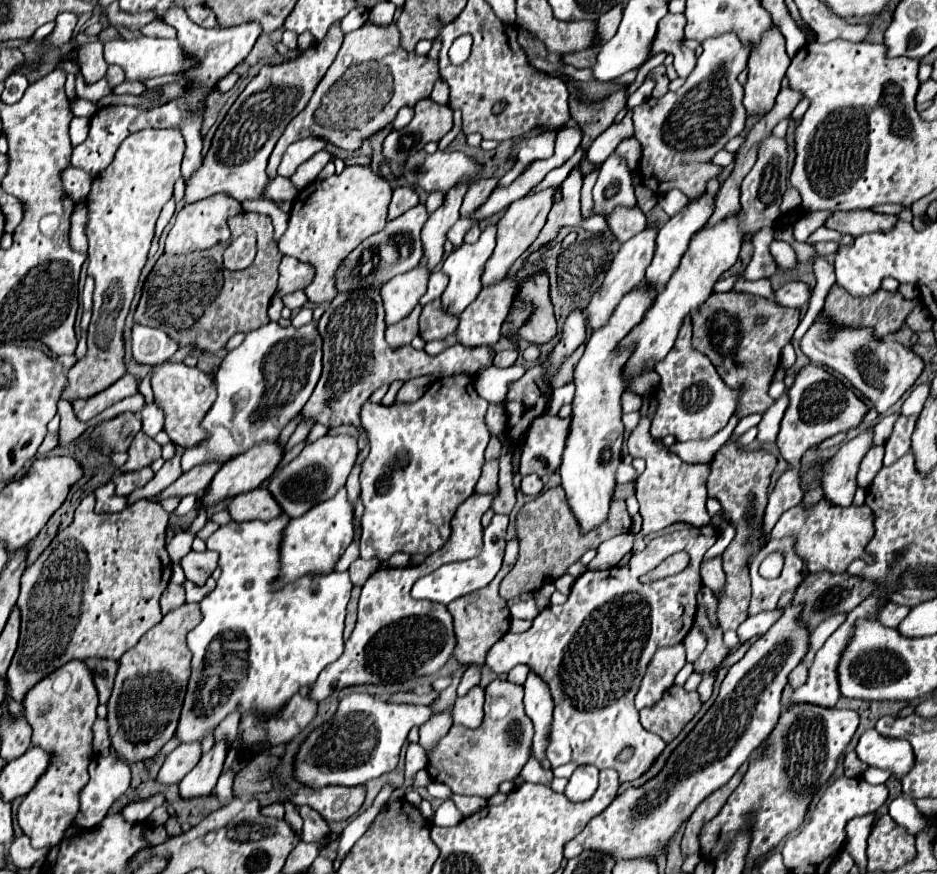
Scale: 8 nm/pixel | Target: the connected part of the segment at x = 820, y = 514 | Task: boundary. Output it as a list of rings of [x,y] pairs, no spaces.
[[[820,501],[816,507],[804,511],[802,505],[796,505],[782,513],[778,523],[774,525],[770,537],[780,539],[786,533],[796,535],[796,553],[808,563],[810,573],[818,571],[834,571],[842,573],[848,569],[848,565],[864,555],[864,547],[874,535],[874,515],[872,509],[862,507],[846,507],[846,511],[838,511],[838,507],[828,507],[828,503]]]

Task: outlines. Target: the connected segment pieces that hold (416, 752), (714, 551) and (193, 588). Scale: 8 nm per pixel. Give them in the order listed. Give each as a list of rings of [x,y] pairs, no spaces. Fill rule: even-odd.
[[[410,743],[410,745],[408,745],[408,751],[406,751],[406,769],[404,769],[406,787],[412,787],[416,773],[418,773],[420,769],[424,769],[426,763],[428,763],[426,751],[424,751],[418,743]]]
[[[728,525],[728,527],[718,535],[716,545],[706,553],[704,559],[710,559],[710,557],[716,557],[718,553],[724,553],[724,549],[730,545],[730,541],[734,539],[734,535],[736,535],[736,527],[734,527],[734,525]]]
[[[210,577],[208,581],[206,581],[206,585],[204,587],[198,587],[198,585],[194,585],[194,583],[190,583],[190,581],[186,581],[184,583],[184,587],[186,587],[186,601],[196,601],[196,603],[200,603],[200,599],[204,599],[212,589],[214,589],[214,585],[216,585],[216,581]]]

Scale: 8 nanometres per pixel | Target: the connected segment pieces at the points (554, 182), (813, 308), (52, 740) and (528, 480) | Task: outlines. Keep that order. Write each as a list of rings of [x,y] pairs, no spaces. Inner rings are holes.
[[[579,146],[576,150],[576,153],[574,153],[570,160],[568,160],[564,165],[562,165],[562,167],[558,167],[550,171],[543,179],[543,181],[541,181],[536,187],[534,187],[534,189],[532,189],[532,191],[530,191],[528,195],[541,191],[542,189],[546,189],[550,186],[560,186],[561,183],[566,179],[570,171],[573,169],[573,167],[579,163],[583,154],[584,149],[582,149],[582,147]]]
[[[816,257],[814,259],[813,270],[816,276],[816,285],[809,301],[808,310],[794,332],[791,343],[799,341],[808,330],[808,327],[812,325],[823,309],[828,291],[836,282],[834,266],[828,263],[824,257]]]
[[[66,663],[46,679],[38,681],[24,697],[24,719],[32,727],[32,745],[48,749],[52,765],[38,779],[32,791],[18,807],[18,825],[30,837],[34,849],[54,847],[62,841],[66,829],[72,825],[78,807],[80,791],[88,783],[88,765],[92,751],[92,723],[96,719],[98,695],[92,687],[92,675],[86,665]]]
[[[526,475],[524,479],[522,479],[522,493],[524,495],[532,495],[532,497],[536,497],[540,491],[544,489],[544,485],[542,485],[542,481],[536,477],[536,475]]]

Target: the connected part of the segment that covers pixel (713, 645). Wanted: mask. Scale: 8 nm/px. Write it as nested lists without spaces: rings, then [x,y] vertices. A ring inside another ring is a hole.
[[[698,607],[696,611],[696,619],[694,619],[694,625],[702,631],[702,635],[706,637],[706,649],[702,651],[702,655],[694,661],[694,673],[700,673],[702,675],[702,681],[698,685],[698,693],[700,693],[700,699],[702,703],[706,703],[712,695],[712,689],[714,689],[714,681],[716,681],[716,673],[722,665],[722,661],[728,657],[730,649],[724,645],[722,641],[722,631],[720,627],[714,627],[708,619],[708,609],[706,607]]]

